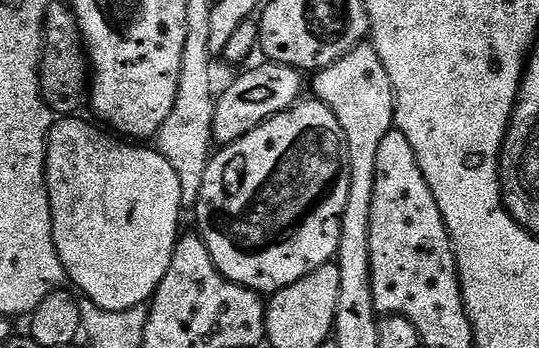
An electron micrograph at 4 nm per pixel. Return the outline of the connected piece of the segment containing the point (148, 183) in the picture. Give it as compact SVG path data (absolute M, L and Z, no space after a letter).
M66 115L61 119L55 120L46 140L45 189L48 191L48 199L50 200L50 222L52 223L54 246L60 255L60 263L66 268L69 284L74 284L75 287L73 286L73 288L85 300L92 302L98 309L103 309L109 313L123 313L137 305L146 305L153 298L168 271L168 263L172 263L172 251L180 236L178 220L184 216L184 210L181 205L180 181L177 178L176 171L173 170L172 164L157 148L145 149L142 146L145 144L131 143L129 140L119 139L117 136L103 131L97 124L94 124L95 126L89 125L88 122L81 121L80 118L81 116L78 115Z

